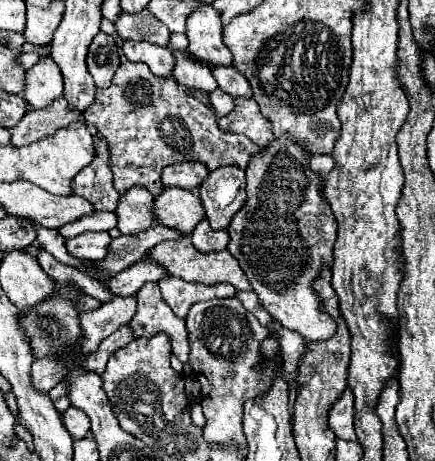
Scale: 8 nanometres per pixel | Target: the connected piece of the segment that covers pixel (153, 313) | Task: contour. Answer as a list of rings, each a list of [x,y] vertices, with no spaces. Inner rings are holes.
[[[155,281],[145,283],[137,293],[137,313],[133,315],[129,329],[133,337],[153,337],[157,333],[165,333],[171,341],[171,353],[181,361],[189,361],[189,345],[187,345],[187,329],[185,321],[179,319],[163,301],[159,285]]]

